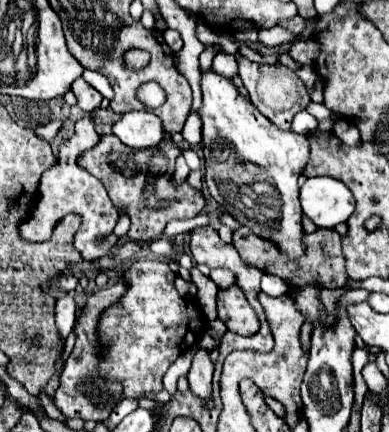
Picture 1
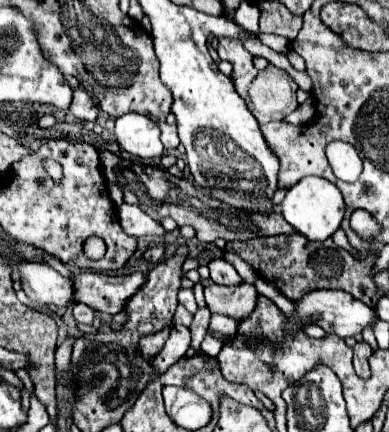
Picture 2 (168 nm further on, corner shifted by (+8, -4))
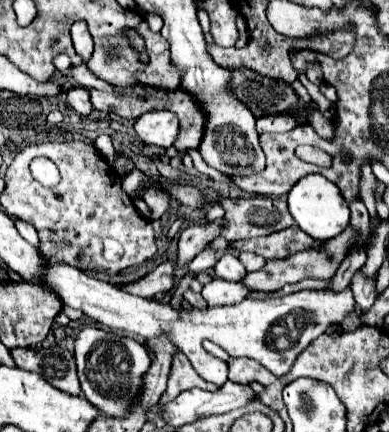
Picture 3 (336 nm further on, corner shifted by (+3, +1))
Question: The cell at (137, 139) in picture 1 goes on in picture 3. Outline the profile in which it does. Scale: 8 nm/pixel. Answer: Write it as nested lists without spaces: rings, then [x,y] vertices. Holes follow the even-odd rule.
[[[147,112],[137,118],[135,132],[145,144],[171,148],[179,134],[179,120],[173,112]]]

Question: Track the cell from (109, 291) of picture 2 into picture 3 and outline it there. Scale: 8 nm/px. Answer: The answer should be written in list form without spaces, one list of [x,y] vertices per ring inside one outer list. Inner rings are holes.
[[[163,262],[161,266],[157,266],[151,274],[141,278],[139,282],[133,282],[133,284],[121,286],[121,288],[125,288],[129,294],[135,294],[135,296],[153,298],[157,292],[173,290],[173,286],[175,286],[175,264]]]

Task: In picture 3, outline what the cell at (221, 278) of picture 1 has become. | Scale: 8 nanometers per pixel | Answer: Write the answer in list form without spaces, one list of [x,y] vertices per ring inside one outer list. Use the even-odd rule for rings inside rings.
[[[225,254],[217,264],[215,264],[215,276],[223,278],[223,280],[231,280],[231,282],[241,282],[247,274],[245,266],[239,262],[239,258],[235,254]]]

